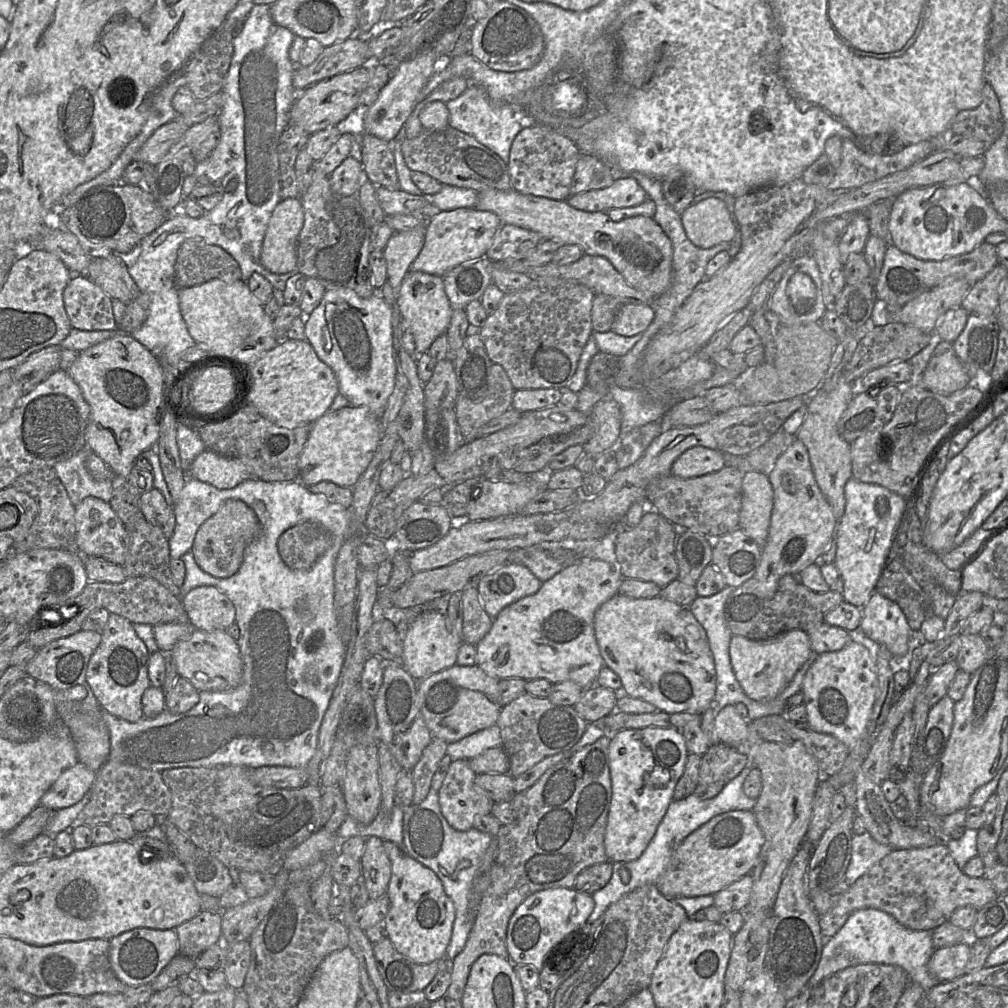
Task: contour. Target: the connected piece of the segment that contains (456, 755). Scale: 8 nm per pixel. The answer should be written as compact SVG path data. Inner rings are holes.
M496 724L459 741L449 743L447 755L452 761L469 760L489 749L502 747L502 745L500 728Z

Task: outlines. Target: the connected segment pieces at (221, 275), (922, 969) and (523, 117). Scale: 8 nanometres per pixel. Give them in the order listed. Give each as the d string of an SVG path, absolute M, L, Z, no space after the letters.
M200 237L186 239L180 246L175 264L175 284L181 288L193 287L213 279L225 282L243 280L237 261L223 248L209 244Z
M875 908L859 909L824 943L820 962L808 980L808 986L818 986L826 978L850 966L890 964L902 967L907 972L910 982L917 982L928 991L940 982L928 969L928 962L934 951L932 931L906 928L888 913Z
M477 84L470 85L458 98L448 101L446 105L449 110L449 126L473 136L507 164L516 136L525 127L534 124L524 108L516 107L513 103L492 102L486 89Z

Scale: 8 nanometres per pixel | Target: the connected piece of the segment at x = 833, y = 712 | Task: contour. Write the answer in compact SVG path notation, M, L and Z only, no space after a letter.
M851 640L840 650L819 655L806 673L802 705L806 708L807 723L840 740L851 754L867 731L878 690L876 665L869 649Z

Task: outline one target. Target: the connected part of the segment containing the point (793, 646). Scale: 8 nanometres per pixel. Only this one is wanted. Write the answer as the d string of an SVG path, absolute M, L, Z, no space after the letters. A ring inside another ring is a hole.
M802 630L786 631L766 640L732 635L729 646L732 669L739 685L749 698L758 702L770 701L781 694L811 652L808 633Z

